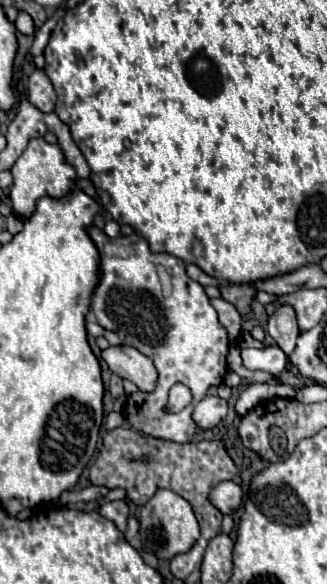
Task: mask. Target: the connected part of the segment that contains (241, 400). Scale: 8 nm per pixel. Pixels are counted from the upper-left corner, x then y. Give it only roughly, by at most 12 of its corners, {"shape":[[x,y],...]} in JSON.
{"shape":[[249,385],[239,396],[235,411],[245,415],[269,397],[295,397],[291,385]]}

